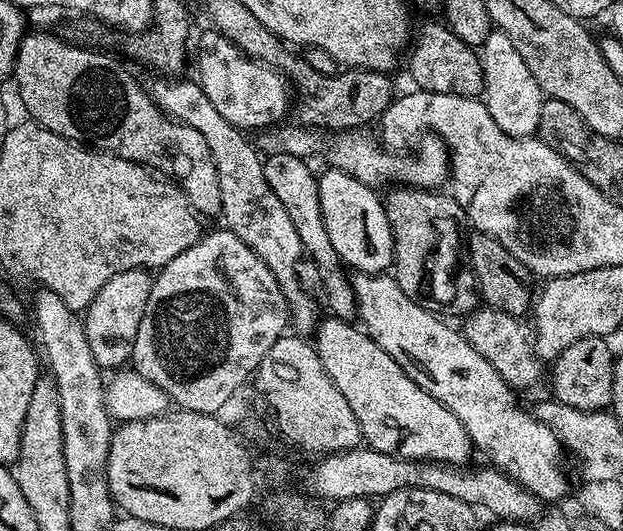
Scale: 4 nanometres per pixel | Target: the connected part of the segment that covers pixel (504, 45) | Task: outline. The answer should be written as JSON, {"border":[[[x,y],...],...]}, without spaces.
{"border":[[[498,28],[491,31],[491,39],[483,53],[487,67],[487,112],[489,118],[503,131],[512,137],[532,137],[539,127],[539,115],[543,115],[543,103],[547,100],[539,83],[535,83],[535,75],[527,68],[527,63],[515,51],[511,39]]]}

